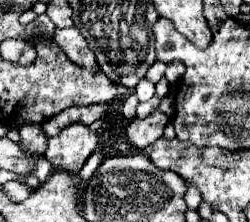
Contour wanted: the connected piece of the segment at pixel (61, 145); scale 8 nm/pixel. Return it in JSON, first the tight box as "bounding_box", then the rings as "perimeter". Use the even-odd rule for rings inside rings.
{"bounding_box":[45,124,99,174],"perimeter":[[[69,124],[57,136],[47,136],[45,158],[55,166],[77,174],[89,154],[95,150],[99,138],[89,126]]]}

